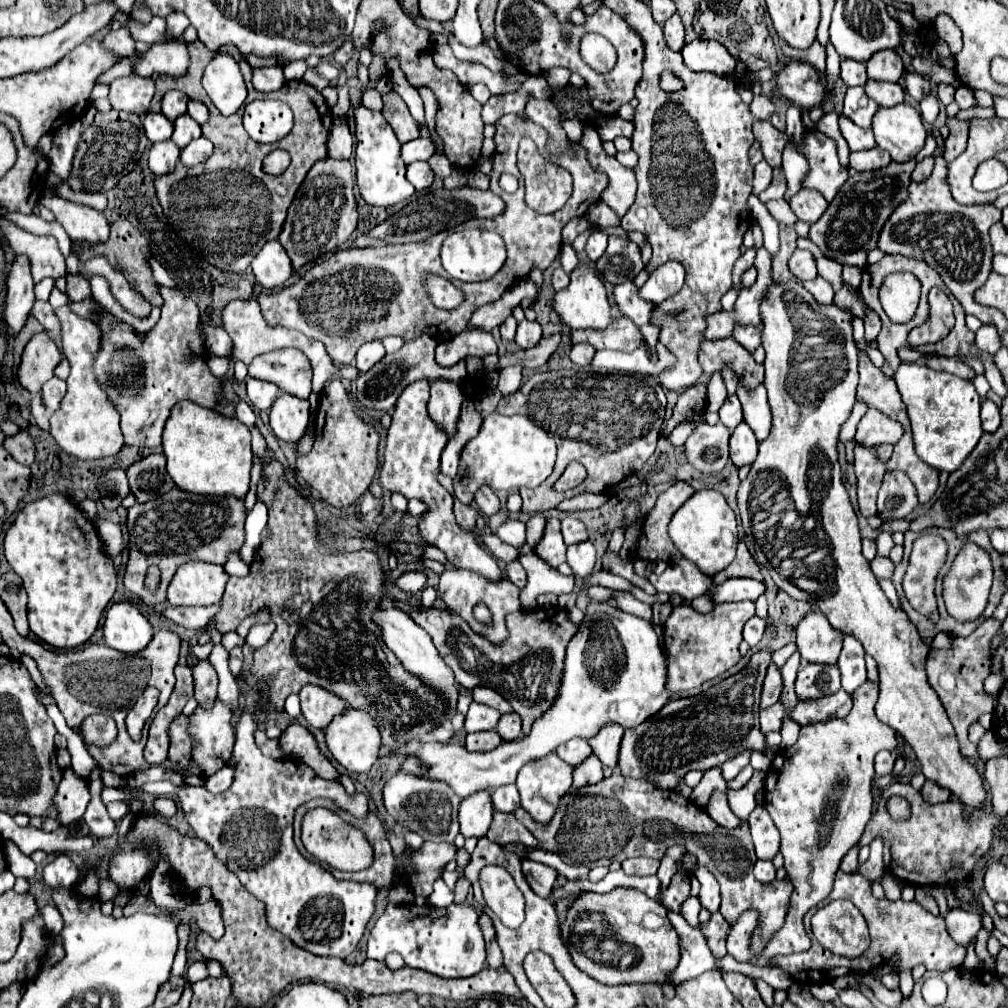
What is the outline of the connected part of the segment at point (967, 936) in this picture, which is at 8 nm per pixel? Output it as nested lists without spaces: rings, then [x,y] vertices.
[[[952,909],[946,915],[946,929],[948,929],[950,937],[960,945],[968,945],[976,937],[980,927],[982,927],[982,921],[976,913]]]

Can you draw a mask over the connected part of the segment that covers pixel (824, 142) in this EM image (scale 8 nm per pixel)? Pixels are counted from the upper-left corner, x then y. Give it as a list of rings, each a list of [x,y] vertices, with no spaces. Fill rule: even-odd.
[[[820,131],[806,133],[802,145],[798,145],[798,151],[804,153],[810,163],[810,173],[804,179],[804,187],[816,189],[826,201],[832,201],[848,179],[848,169],[840,163],[834,141]]]

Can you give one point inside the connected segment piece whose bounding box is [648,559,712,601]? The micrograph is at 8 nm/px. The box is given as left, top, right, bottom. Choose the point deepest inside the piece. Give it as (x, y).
(682, 577)

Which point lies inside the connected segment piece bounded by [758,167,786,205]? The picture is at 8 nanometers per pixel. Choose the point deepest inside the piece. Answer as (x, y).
(776, 189)

